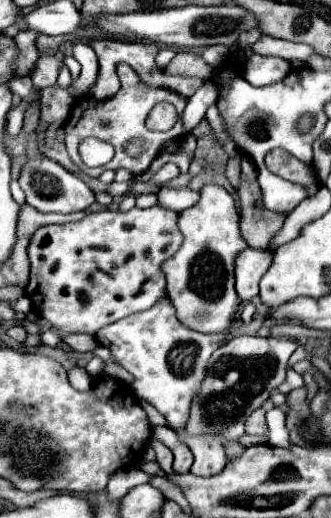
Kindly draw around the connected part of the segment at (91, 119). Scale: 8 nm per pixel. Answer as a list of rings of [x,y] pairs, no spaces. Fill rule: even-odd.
[[[118,64],[116,74],[118,74],[118,78],[120,78],[120,82],[122,82],[122,88],[118,90],[116,96],[112,96],[112,98],[108,98],[108,100],[94,100],[94,96],[90,96],[90,94],[84,94],[84,96],[76,98],[74,108],[72,108],[72,114],[70,114],[68,122],[64,124],[64,130],[66,130],[66,148],[68,148],[70,158],[74,160],[74,164],[76,164],[84,174],[94,176],[94,178],[98,178],[104,170],[118,170],[118,168],[126,168],[126,170],[130,170],[134,176],[136,176],[136,174],[142,174],[142,172],[150,166],[150,162],[152,162],[156,156],[160,156],[162,144],[166,144],[166,140],[182,140],[182,138],[186,136],[186,130],[184,130],[182,120],[178,120],[176,126],[170,128],[168,132],[152,132],[152,130],[148,130],[146,124],[144,124],[148,112],[150,112],[158,102],[170,102],[170,104],[174,104],[176,110],[178,110],[178,116],[182,116],[184,106],[186,106],[186,102],[188,102],[184,96],[180,96],[180,94],[176,94],[176,92],[172,92],[172,90],[164,90],[164,88],[156,88],[156,90],[146,88],[146,86],[138,80],[138,76],[134,74],[134,70],[132,70],[128,64]],[[104,120],[108,122],[106,126],[102,126]],[[88,136],[94,136],[94,138],[100,138],[100,140],[112,144],[112,146],[116,148],[116,158],[112,158],[112,160],[110,160],[108,164],[104,164],[102,168],[88,168],[88,166],[82,162],[80,154],[78,154],[78,144],[80,144],[80,140],[84,140],[84,138],[88,138]],[[130,138],[144,138],[144,152],[142,152],[138,158],[130,158],[130,156],[124,152],[124,144],[126,144]]]

